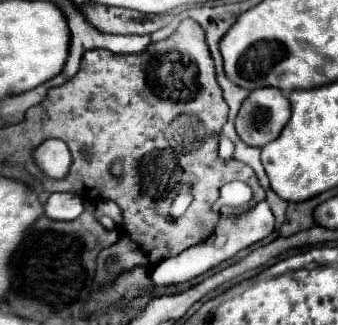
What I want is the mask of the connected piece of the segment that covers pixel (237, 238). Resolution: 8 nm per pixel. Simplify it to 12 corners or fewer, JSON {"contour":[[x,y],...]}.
{"contour":[[265,201],[223,217],[199,247],[159,263],[157,285],[187,283],[273,233]]}

